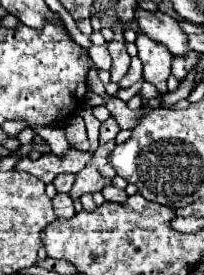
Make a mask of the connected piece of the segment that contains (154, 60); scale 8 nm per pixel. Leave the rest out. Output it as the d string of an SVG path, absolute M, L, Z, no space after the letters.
M144 33L138 35L136 47L138 47L138 57L144 65L144 79L156 85L156 89L162 95L168 93L166 79L170 77L170 69L172 69L172 55L168 53L168 49L150 41L150 37L144 37Z

